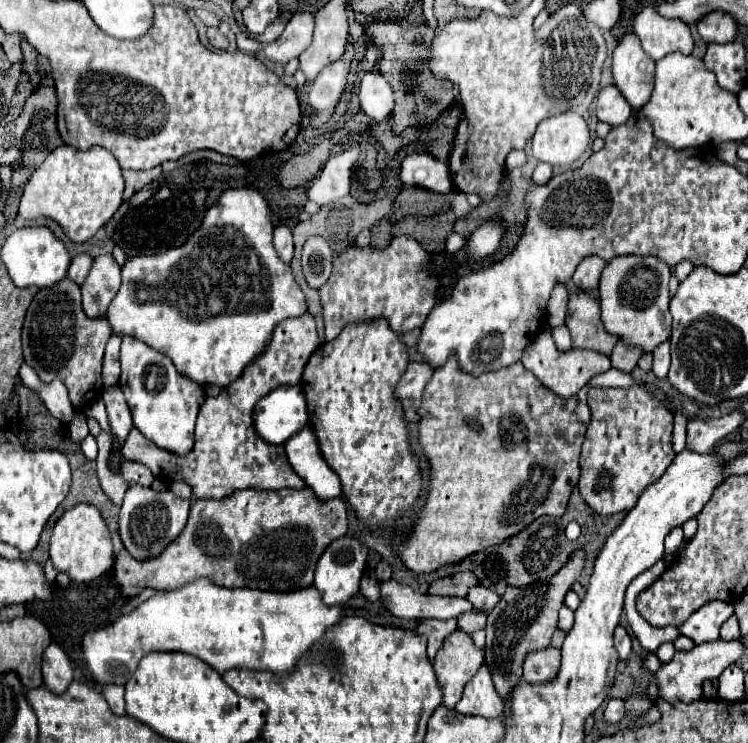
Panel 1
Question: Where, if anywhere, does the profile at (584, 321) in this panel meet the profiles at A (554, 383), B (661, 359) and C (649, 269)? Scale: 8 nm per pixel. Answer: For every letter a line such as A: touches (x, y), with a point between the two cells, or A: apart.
A: touches (592, 350)
B: apart
C: touches (602, 320)

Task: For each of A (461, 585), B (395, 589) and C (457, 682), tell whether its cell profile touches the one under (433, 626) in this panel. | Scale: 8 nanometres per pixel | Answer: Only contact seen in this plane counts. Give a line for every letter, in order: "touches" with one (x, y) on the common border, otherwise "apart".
A: apart
B: touches (438, 618)
C: touches (442, 645)

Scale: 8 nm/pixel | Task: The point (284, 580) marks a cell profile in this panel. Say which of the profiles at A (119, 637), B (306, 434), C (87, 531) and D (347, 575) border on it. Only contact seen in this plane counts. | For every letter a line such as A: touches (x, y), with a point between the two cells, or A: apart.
A: touches (235, 587)
B: touches (319, 497)
C: touches (114, 563)
D: touches (322, 554)

